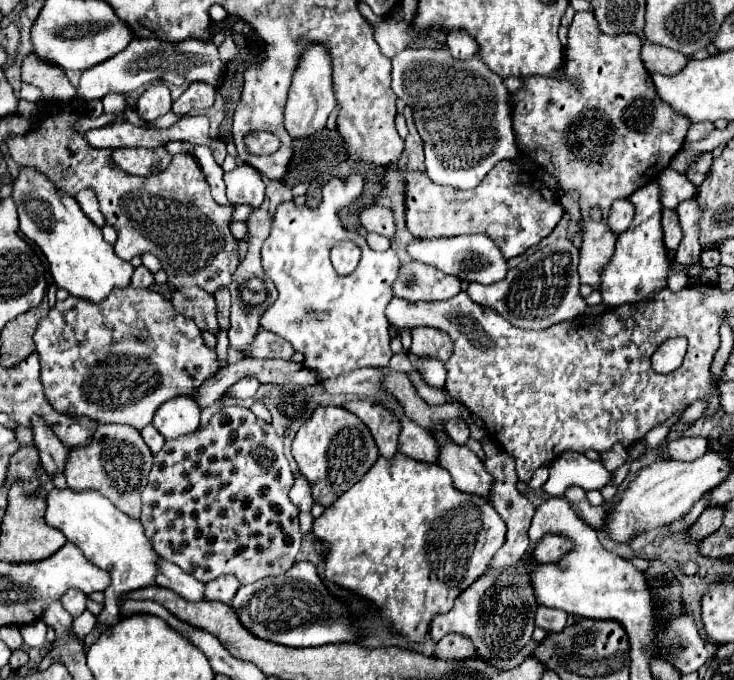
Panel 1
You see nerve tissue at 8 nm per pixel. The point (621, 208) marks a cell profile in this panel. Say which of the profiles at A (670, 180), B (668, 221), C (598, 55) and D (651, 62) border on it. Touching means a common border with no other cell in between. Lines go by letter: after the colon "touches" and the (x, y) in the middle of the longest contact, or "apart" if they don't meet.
A: apart
B: apart
C: touches (607, 216)
D: apart

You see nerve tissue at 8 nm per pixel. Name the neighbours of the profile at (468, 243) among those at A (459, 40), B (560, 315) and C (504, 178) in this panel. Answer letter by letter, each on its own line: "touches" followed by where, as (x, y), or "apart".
A: apart
B: touches (490, 283)
C: touches (468, 234)

